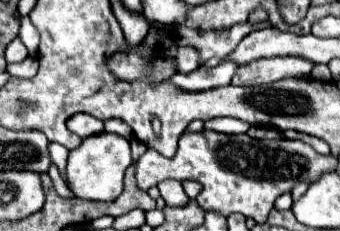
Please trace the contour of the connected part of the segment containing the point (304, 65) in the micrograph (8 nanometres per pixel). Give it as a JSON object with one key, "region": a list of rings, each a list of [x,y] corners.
{"region":[[[270,57],[270,59],[256,59],[252,65],[242,65],[236,75],[232,77],[232,85],[254,87],[262,83],[272,83],[284,77],[294,77],[312,71],[312,61],[302,57]]]}

